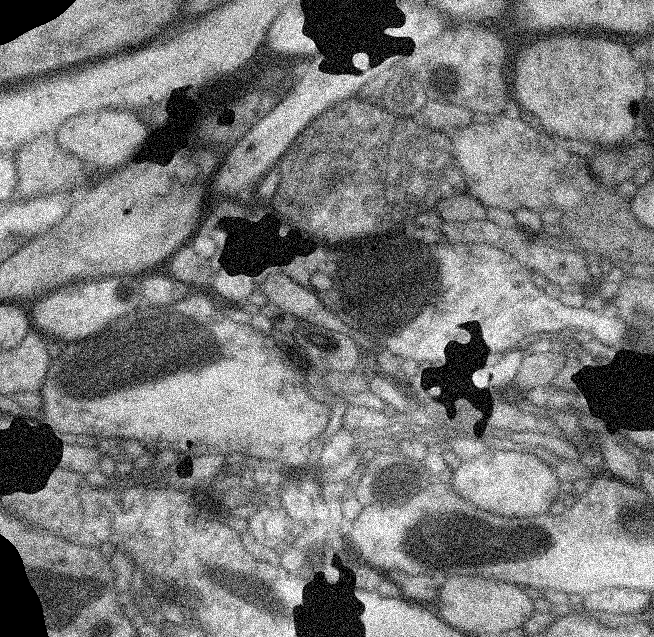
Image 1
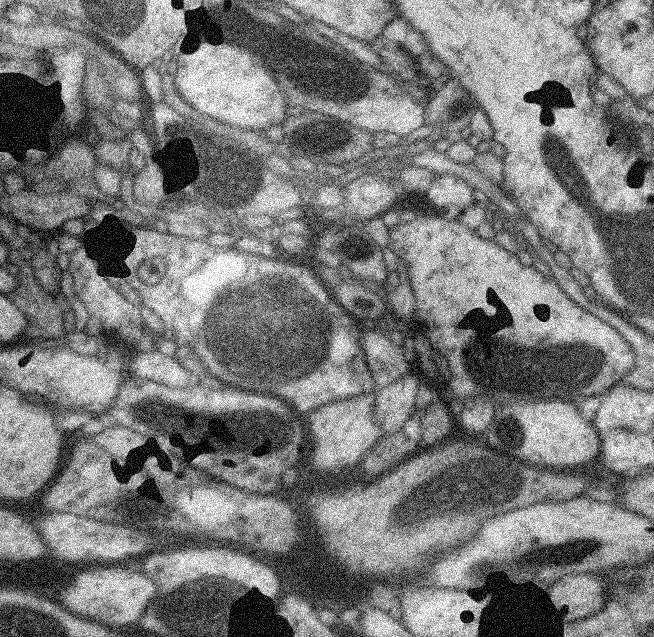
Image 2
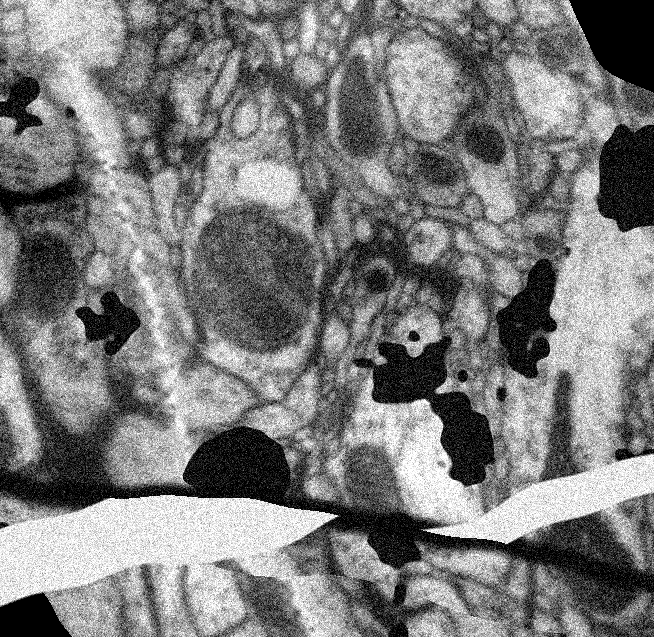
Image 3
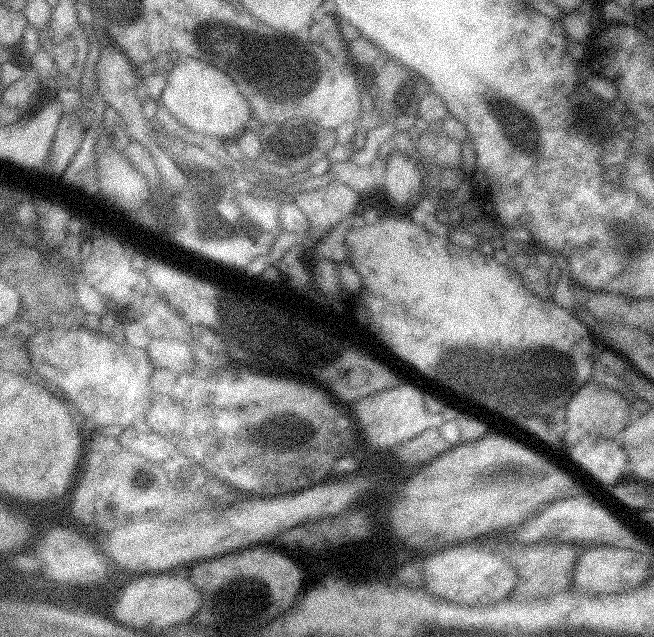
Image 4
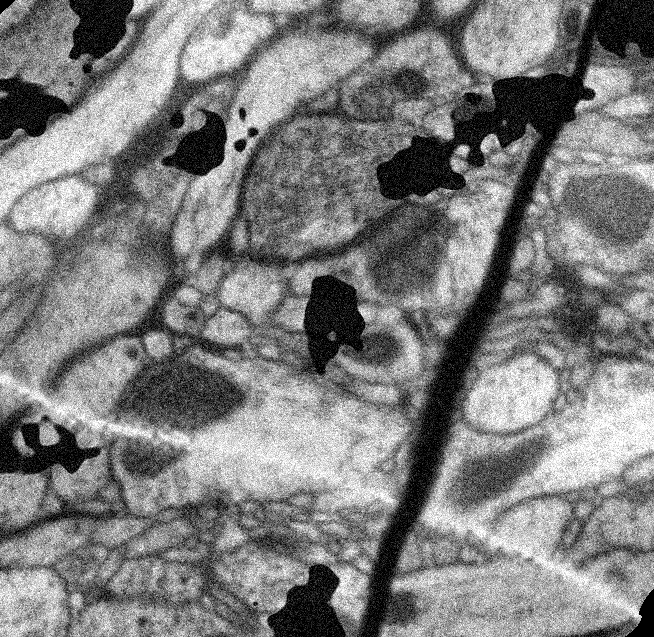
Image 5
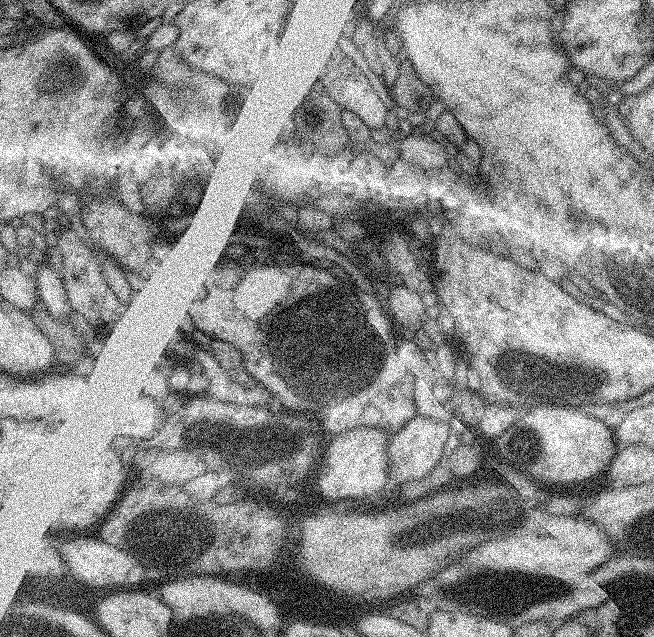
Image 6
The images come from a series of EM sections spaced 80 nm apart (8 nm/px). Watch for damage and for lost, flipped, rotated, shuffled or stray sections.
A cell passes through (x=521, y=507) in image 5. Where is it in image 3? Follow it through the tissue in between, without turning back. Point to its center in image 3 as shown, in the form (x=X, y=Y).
(x=545, y=97)

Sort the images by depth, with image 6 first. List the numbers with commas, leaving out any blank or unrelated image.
6, 3, 2, 4, 1, 5

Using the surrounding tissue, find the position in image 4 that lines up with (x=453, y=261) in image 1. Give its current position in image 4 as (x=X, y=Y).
(x=202, y=299)

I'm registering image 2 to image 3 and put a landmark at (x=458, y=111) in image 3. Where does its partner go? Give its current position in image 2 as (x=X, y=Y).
(x=277, y=66)

